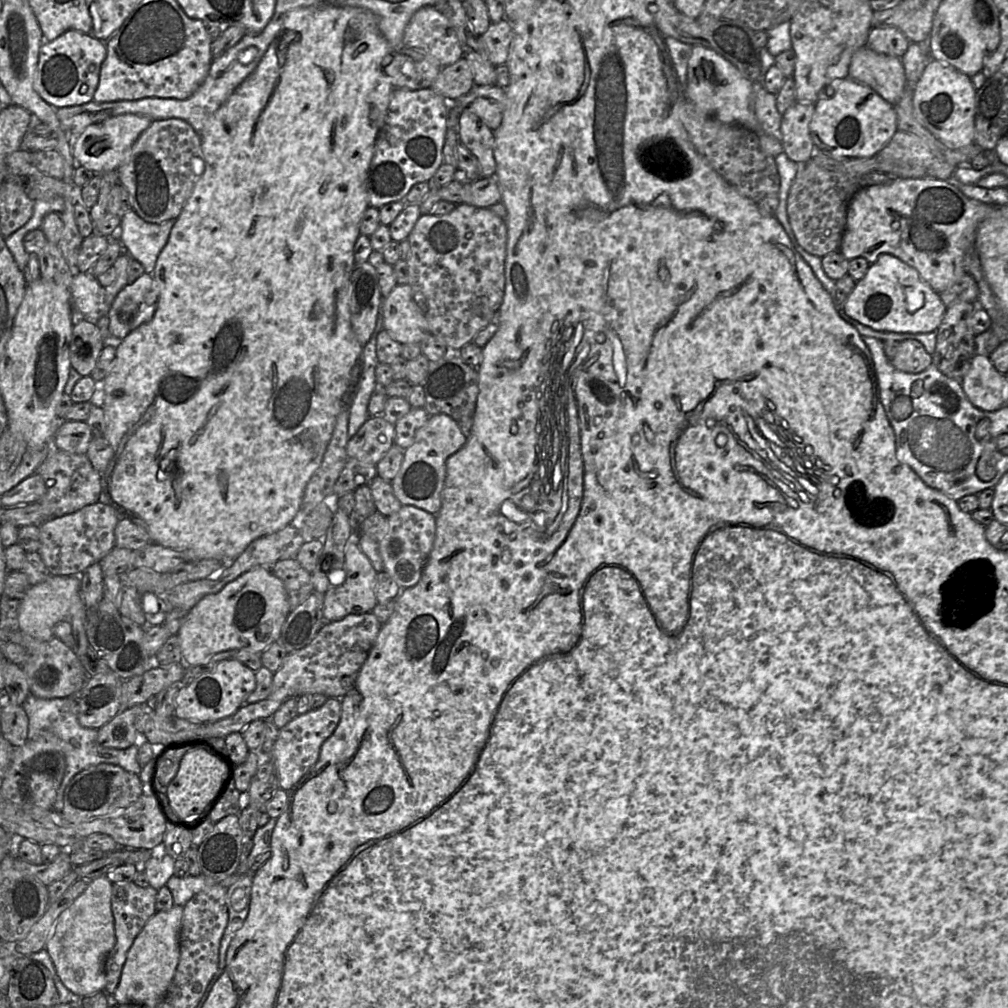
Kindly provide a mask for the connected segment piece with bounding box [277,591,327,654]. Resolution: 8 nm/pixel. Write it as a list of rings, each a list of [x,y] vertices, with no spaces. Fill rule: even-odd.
[[[313,591],[292,609],[277,641],[288,654],[308,645],[326,624],[323,616],[324,594]]]

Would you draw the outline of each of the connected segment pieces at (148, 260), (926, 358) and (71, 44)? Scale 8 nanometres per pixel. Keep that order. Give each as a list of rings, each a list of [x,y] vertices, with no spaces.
[[[134,210],[122,212],[120,242],[125,252],[138,260],[145,272],[152,274],[157,258],[166,245],[175,220],[149,223]]]
[[[907,339],[900,343],[896,355],[890,361],[897,370],[916,374],[933,364],[933,355],[918,340]]]
[[[68,30],[55,40],[42,44],[34,79],[38,95],[55,108],[76,106],[93,100],[100,69],[107,55],[105,42],[90,33]]]

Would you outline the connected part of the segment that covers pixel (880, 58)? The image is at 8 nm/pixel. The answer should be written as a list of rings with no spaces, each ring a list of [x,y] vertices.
[[[867,46],[860,47],[852,55],[849,77],[869,86],[893,106],[907,87],[901,58],[877,53]]]

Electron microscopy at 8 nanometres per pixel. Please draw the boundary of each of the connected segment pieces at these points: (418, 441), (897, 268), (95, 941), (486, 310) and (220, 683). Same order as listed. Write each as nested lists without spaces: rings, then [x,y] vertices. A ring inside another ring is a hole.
[[[447,414],[430,415],[426,424],[417,430],[413,443],[405,449],[400,470],[391,481],[393,493],[402,505],[411,505],[436,515],[442,504],[442,491],[446,479],[446,462],[467,441],[457,422]]]
[[[882,254],[879,256],[878,260],[872,264],[870,264],[867,273],[865,276],[857,281],[854,290],[848,296],[845,304],[844,310],[848,316],[855,319],[856,321],[860,322],[861,324],[868,326],[876,331],[883,331],[883,332],[894,332],[894,333],[929,333],[929,332],[936,332],[938,327],[940,326],[945,312],[947,310],[947,306],[942,302],[940,298],[940,294],[937,293],[919,274],[919,272],[913,268],[912,266],[908,265],[907,263],[903,262],[898,257],[891,255],[891,254]]]
[[[105,875],[89,881],[83,893],[58,916],[44,948],[62,983],[80,997],[105,990],[105,961],[115,945],[112,888],[113,883]]]
[[[461,203],[448,214],[421,214],[407,239],[410,250],[405,261],[414,300],[425,315],[431,333],[441,339],[451,352],[457,353],[473,341],[501,306],[505,289],[505,220],[487,207]]]
[[[227,659],[219,662],[212,670],[205,672],[181,688],[176,696],[174,715],[193,722],[210,723],[235,713],[256,687],[256,672],[242,662]]]

